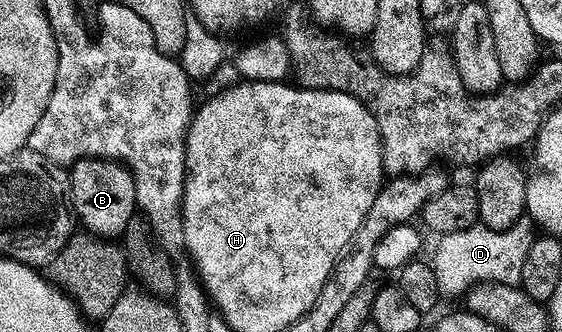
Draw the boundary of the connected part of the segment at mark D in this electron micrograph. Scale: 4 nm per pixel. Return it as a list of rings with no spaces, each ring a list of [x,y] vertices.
[[[526,215],[517,219],[508,230],[491,230],[478,224],[465,231],[442,234],[438,238],[439,246],[435,249],[433,260],[440,294],[447,296],[448,293],[455,297],[459,293],[460,296],[483,281],[519,285],[521,267],[525,267],[525,255],[529,255],[529,247],[536,236],[533,222]]]

